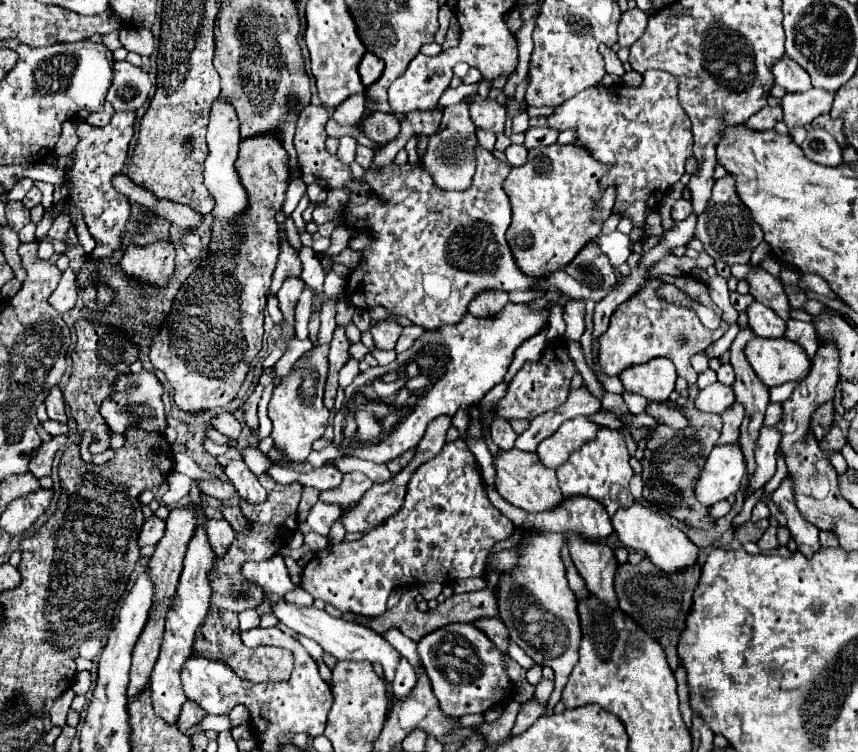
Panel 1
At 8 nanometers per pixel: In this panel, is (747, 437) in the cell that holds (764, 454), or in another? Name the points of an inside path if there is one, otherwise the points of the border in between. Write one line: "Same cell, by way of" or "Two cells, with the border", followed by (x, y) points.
Two cells, with the border (746, 481), (751, 480), (752, 475), (754, 475), (754, 471), (756, 470), (756, 460), (754, 459), (754, 451), (760, 429), (763, 426)

